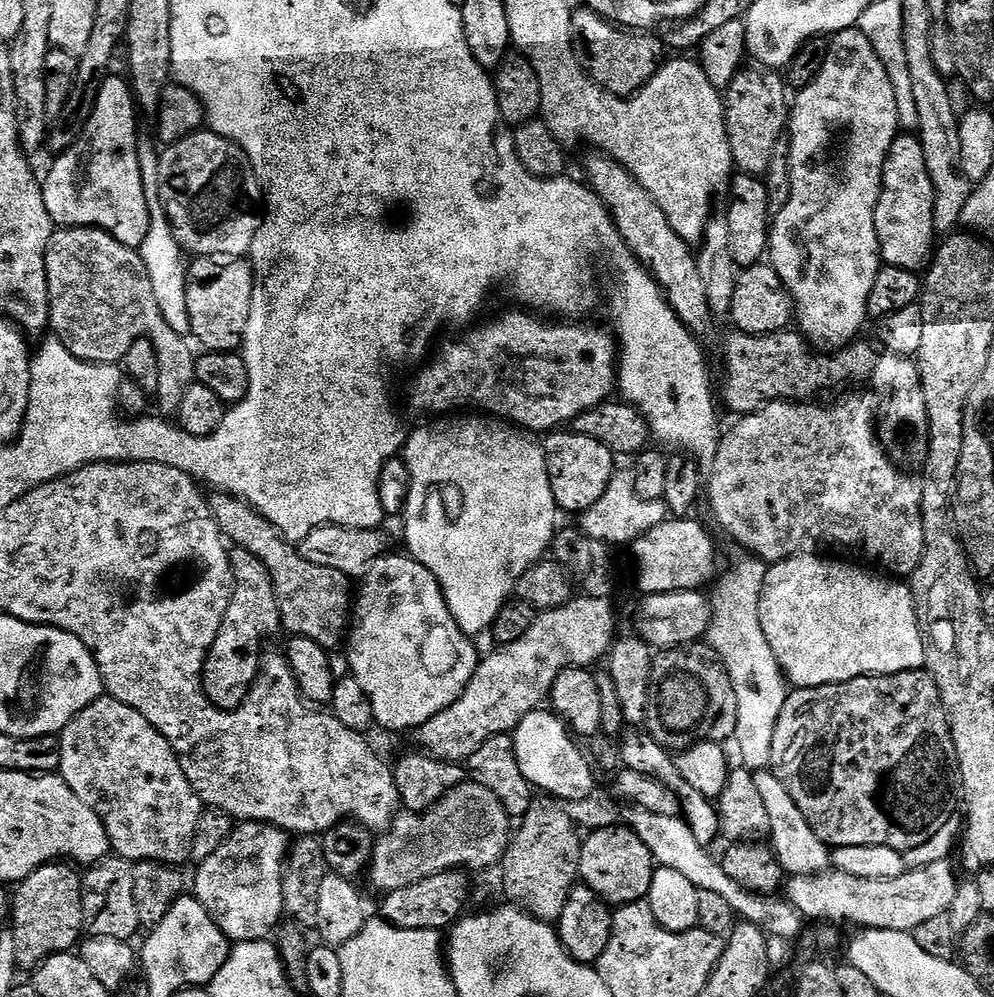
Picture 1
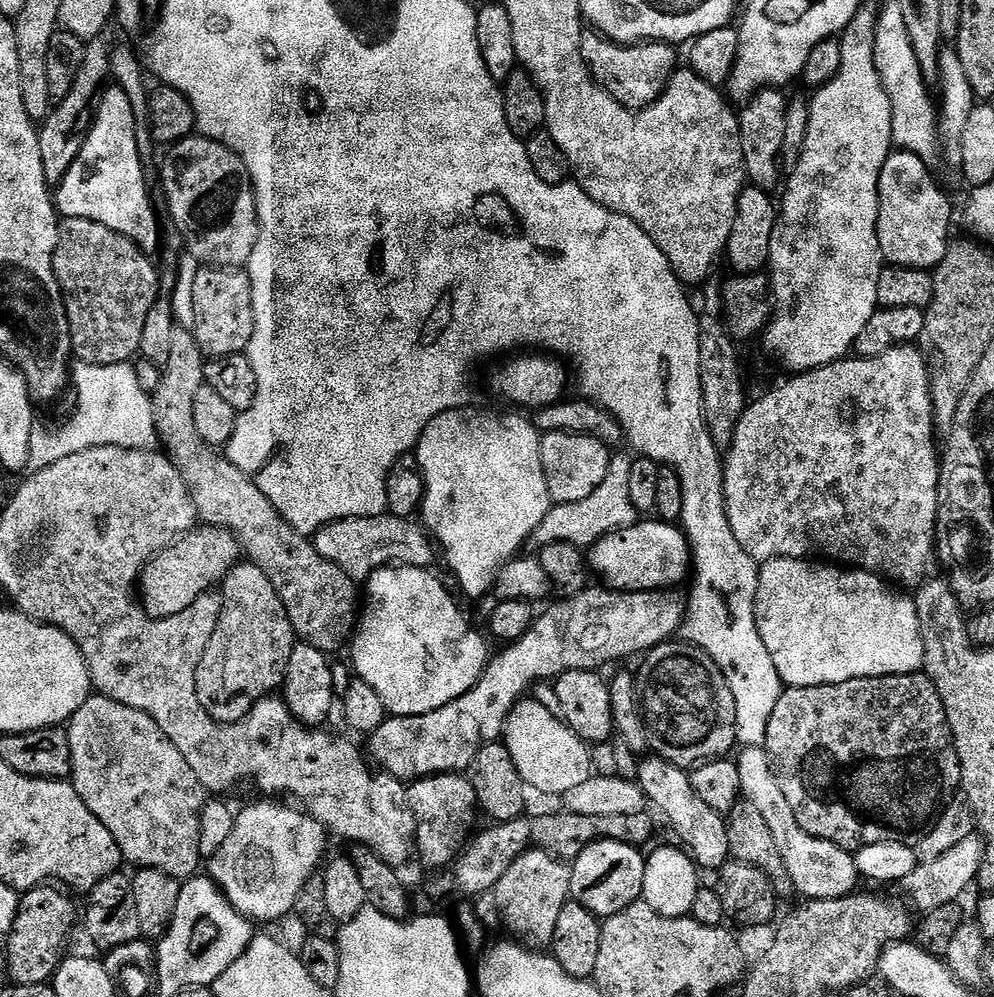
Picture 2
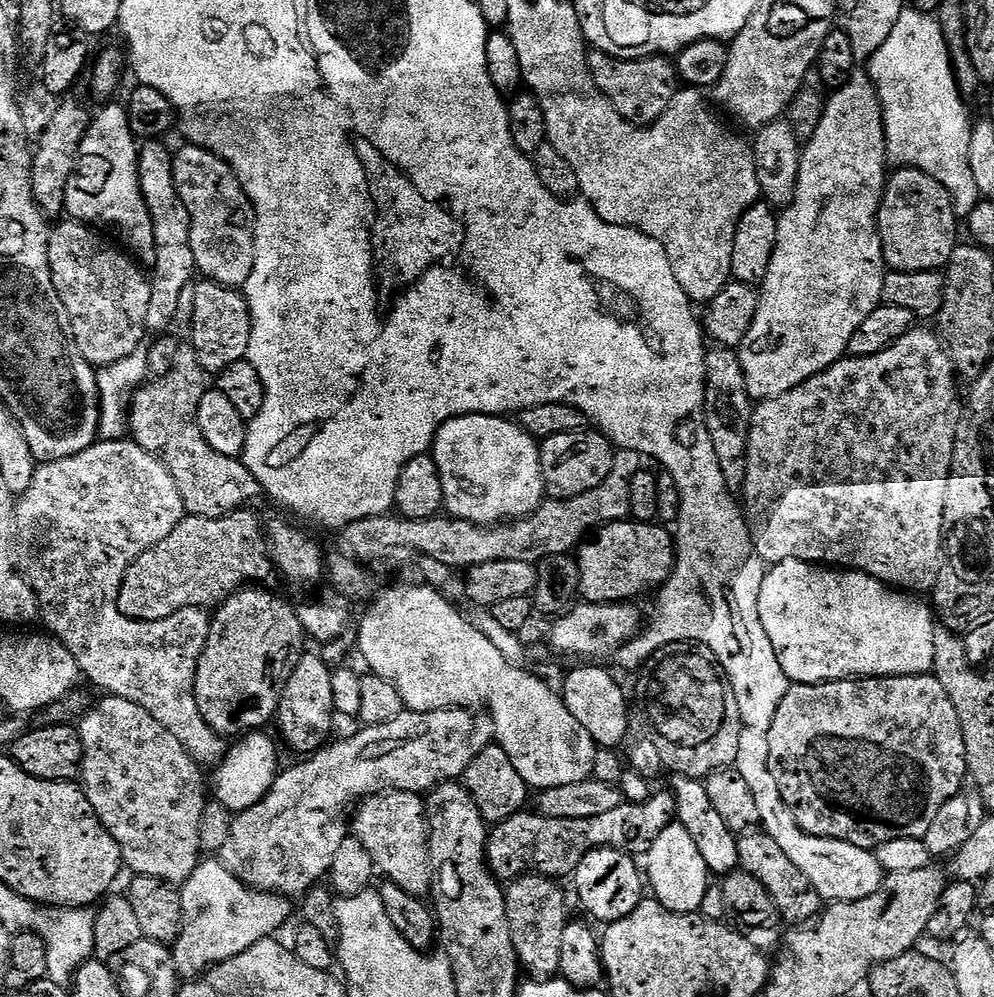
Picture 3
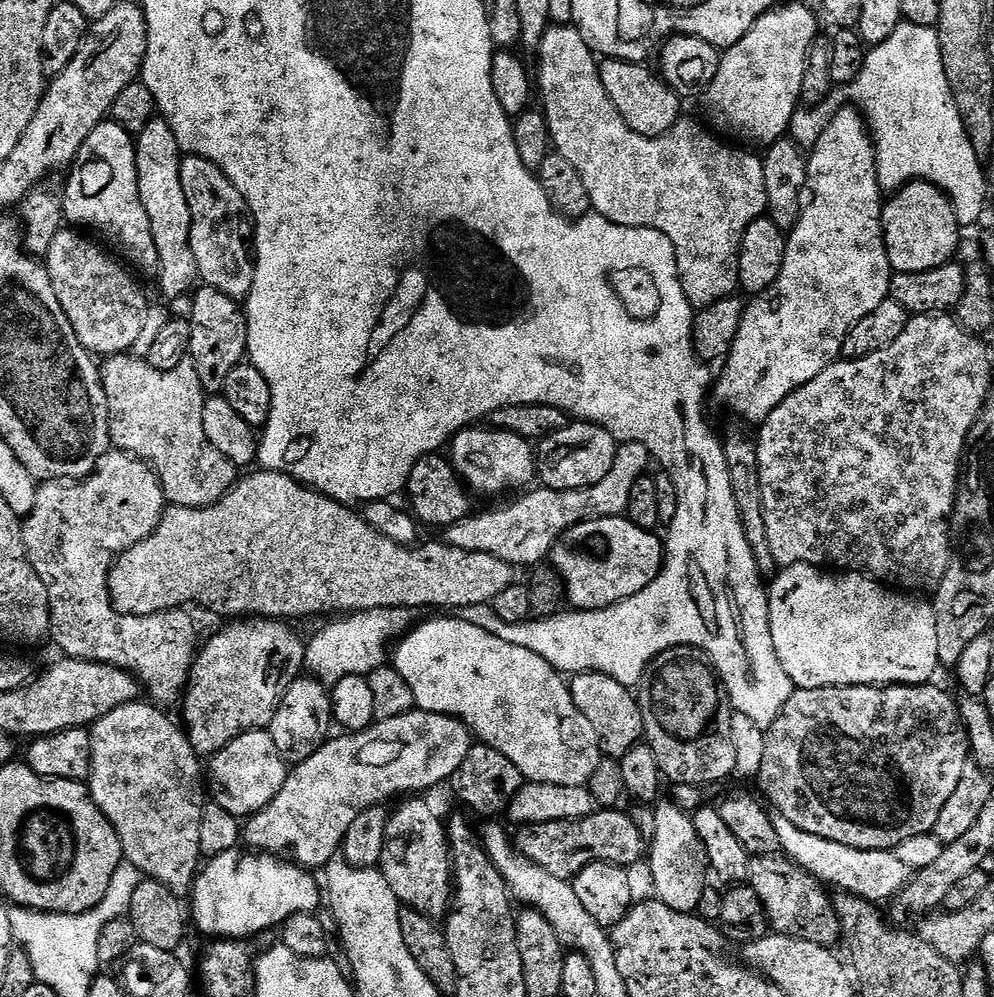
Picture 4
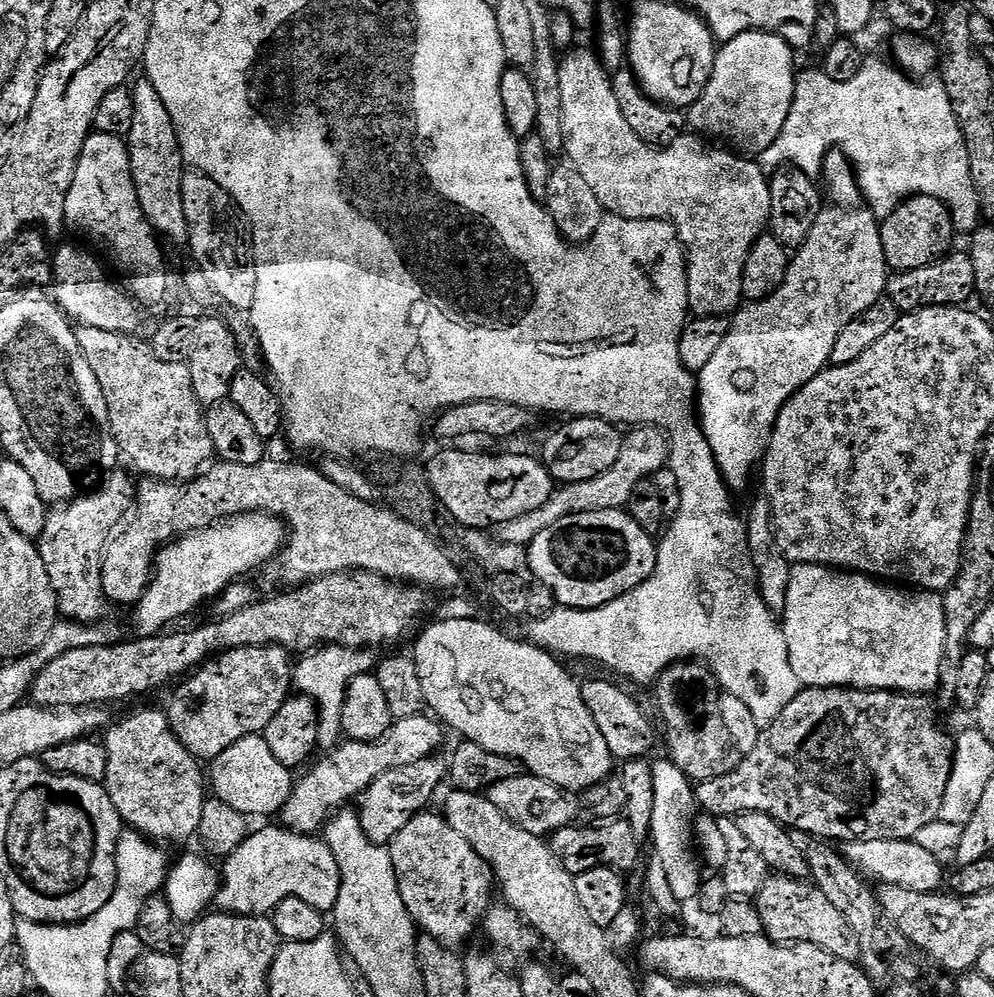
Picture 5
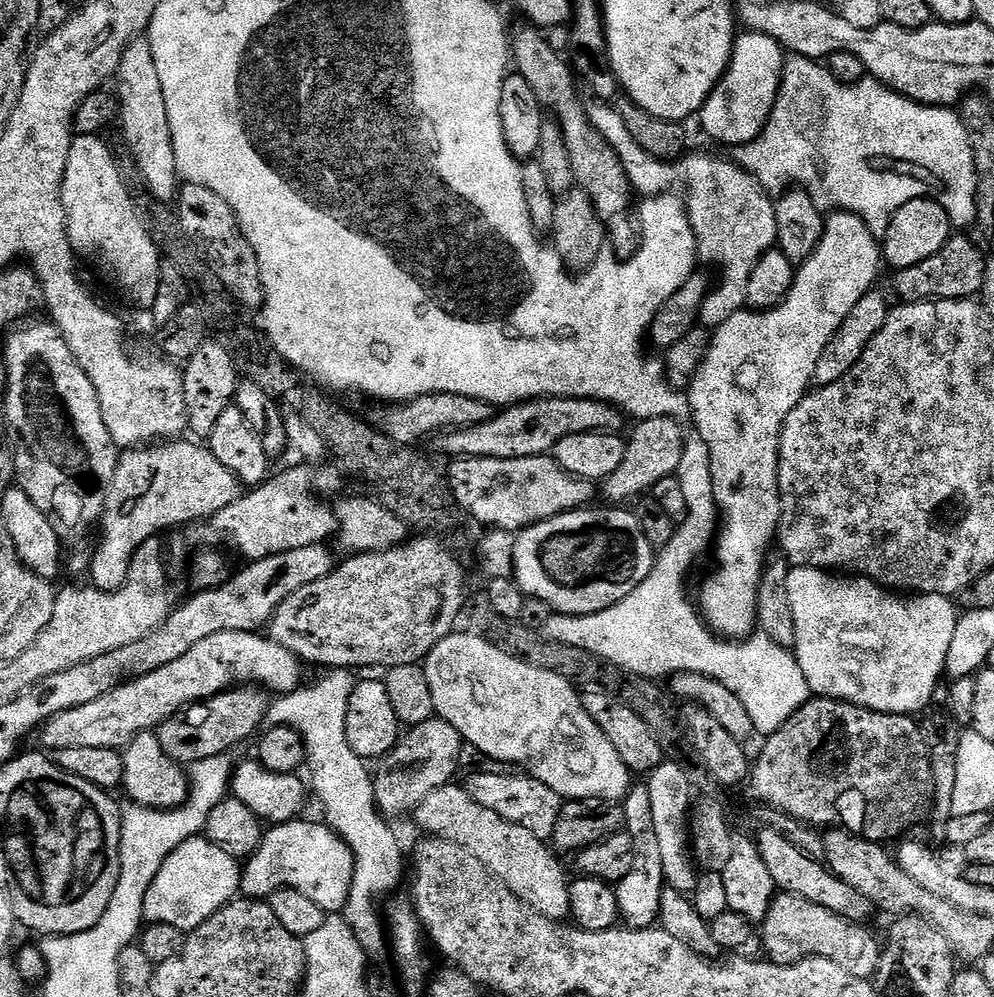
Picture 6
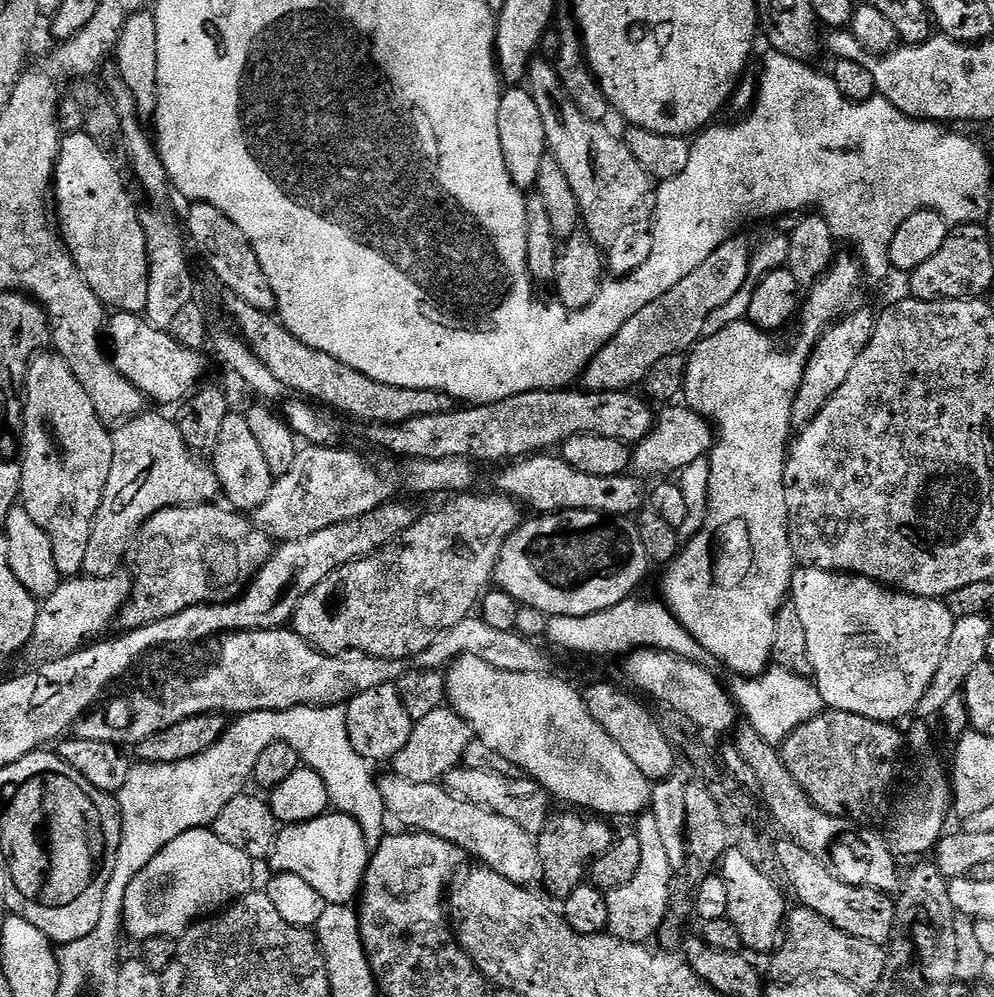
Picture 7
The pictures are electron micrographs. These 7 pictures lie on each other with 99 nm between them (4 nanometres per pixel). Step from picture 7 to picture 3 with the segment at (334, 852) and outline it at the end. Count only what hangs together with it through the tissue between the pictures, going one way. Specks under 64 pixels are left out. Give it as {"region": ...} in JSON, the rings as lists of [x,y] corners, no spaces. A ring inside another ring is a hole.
{"region":[[[201,859],[199,866],[180,888],[182,898],[182,930],[171,945],[179,975],[192,978],[205,970],[250,950],[259,940],[277,935],[276,931],[294,916],[294,904],[279,892],[259,892],[250,888],[226,870],[219,859]]]}

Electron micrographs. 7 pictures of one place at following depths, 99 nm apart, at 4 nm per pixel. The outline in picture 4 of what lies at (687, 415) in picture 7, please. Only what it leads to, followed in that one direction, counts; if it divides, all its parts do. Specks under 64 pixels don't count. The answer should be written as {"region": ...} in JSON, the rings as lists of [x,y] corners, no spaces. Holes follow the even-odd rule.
{"region":[[[620,444],[616,449],[614,466],[610,466],[610,474],[606,474],[606,478],[602,478],[602,482],[592,488],[550,490],[540,486],[537,492],[525,491],[521,500],[505,508],[492,508],[489,512],[480,513],[477,511],[447,525],[446,543],[458,550],[494,554],[494,558],[502,558],[502,562],[521,569],[524,567],[525,570],[531,569],[549,559],[556,539],[570,530],[570,526],[578,526],[587,520],[624,516],[630,502],[630,489],[640,476],[649,471],[648,464],[650,457],[644,444]]]}

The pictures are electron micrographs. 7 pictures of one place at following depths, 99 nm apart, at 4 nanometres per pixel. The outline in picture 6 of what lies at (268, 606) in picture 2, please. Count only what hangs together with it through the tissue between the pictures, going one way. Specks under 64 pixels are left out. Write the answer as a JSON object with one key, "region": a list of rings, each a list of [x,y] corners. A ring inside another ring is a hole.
{"region":[[[237,686],[209,700],[188,705],[162,722],[155,729],[155,734],[158,742],[162,742],[162,750],[166,750],[170,758],[174,758],[181,766],[190,766],[194,762],[202,762],[202,758],[231,753],[231,748],[238,747],[252,735],[255,737],[261,731],[260,723],[265,723],[269,703],[270,696],[265,689],[259,686]]]}

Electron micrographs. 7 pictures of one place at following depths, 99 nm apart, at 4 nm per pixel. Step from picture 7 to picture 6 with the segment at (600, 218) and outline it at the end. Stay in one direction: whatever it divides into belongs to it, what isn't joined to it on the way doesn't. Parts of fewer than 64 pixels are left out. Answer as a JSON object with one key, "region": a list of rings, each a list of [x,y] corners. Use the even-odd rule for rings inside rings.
{"region":[[[535,26],[525,27],[525,32],[513,31],[510,36],[510,60],[515,71],[526,82],[530,82],[534,94],[538,94],[541,108],[547,110],[559,124],[564,135],[564,145],[570,154],[573,181],[584,192],[590,194],[601,220],[610,224],[610,248],[621,260],[629,260],[638,247],[638,228],[635,223],[620,220],[628,212],[634,201],[634,193],[626,178],[626,170],[615,150],[608,145],[606,138],[588,120],[585,105],[580,105],[576,97],[574,73],[569,61],[550,46],[547,35]]]}

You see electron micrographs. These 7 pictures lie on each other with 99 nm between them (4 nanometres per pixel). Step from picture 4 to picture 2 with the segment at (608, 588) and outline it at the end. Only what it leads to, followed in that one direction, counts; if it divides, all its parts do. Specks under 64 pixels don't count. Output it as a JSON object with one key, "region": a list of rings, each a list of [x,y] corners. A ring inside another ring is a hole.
{"region":[[[644,518],[626,530],[603,536],[592,545],[587,557],[591,571],[595,575],[597,572],[613,592],[672,590],[677,587],[675,584],[689,579],[692,568],[692,547],[683,527],[659,518]]]}

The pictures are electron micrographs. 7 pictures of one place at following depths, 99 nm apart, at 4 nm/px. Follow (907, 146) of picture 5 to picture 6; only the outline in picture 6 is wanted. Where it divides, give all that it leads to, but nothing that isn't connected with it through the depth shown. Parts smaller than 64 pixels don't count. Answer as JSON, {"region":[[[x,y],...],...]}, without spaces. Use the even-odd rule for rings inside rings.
{"region":[[[789,55],[784,62],[784,77],[780,83],[780,93],[776,99],[774,110],[758,138],[754,142],[744,144],[735,149],[735,163],[741,168],[746,169],[750,175],[756,178],[759,184],[764,187],[765,192],[769,194],[780,194],[785,190],[795,186],[797,189],[806,191],[814,202],[814,206],[819,208],[825,214],[833,212],[853,212],[876,237],[883,237],[884,231],[890,226],[894,214],[906,206],[906,202],[915,200],[936,200],[948,212],[948,217],[952,223],[953,229],[968,230],[964,228],[973,227],[976,224],[976,171],[974,170],[974,154],[970,150],[970,138],[966,138],[966,126],[960,120],[959,111],[952,108],[935,108],[914,102],[902,94],[895,92],[893,88],[887,88],[878,80],[865,78],[859,80],[856,84],[843,84],[834,78],[823,63],[811,60],[805,56]]]}

